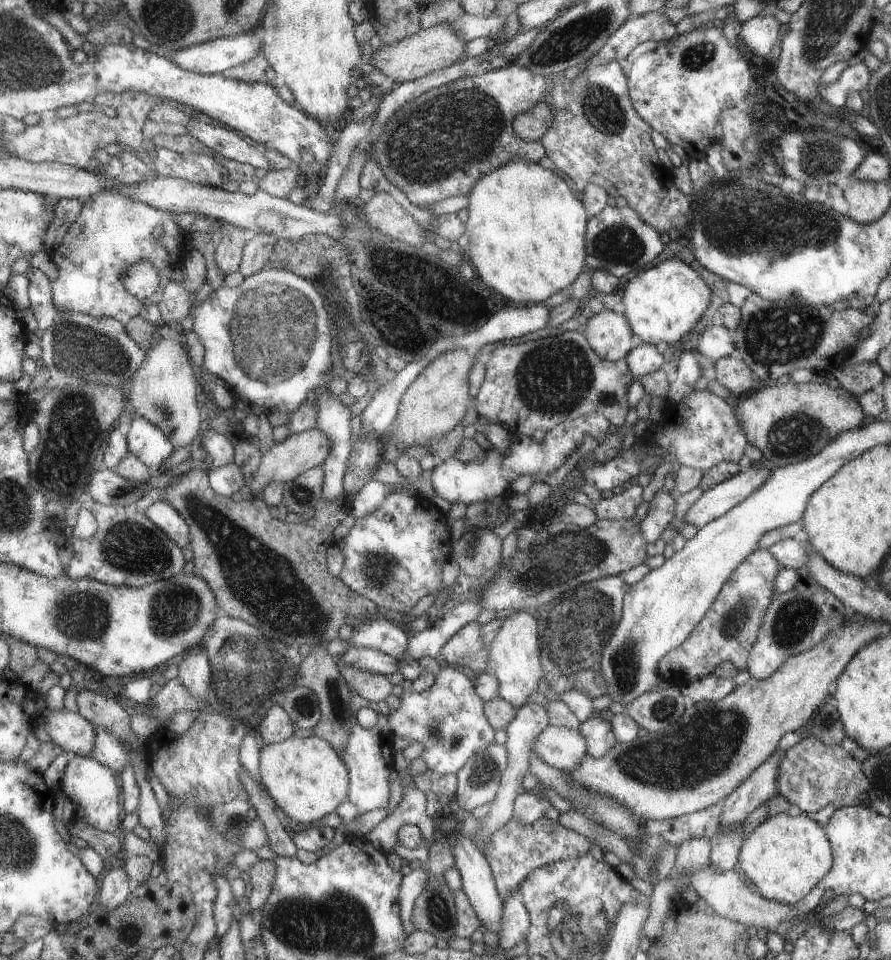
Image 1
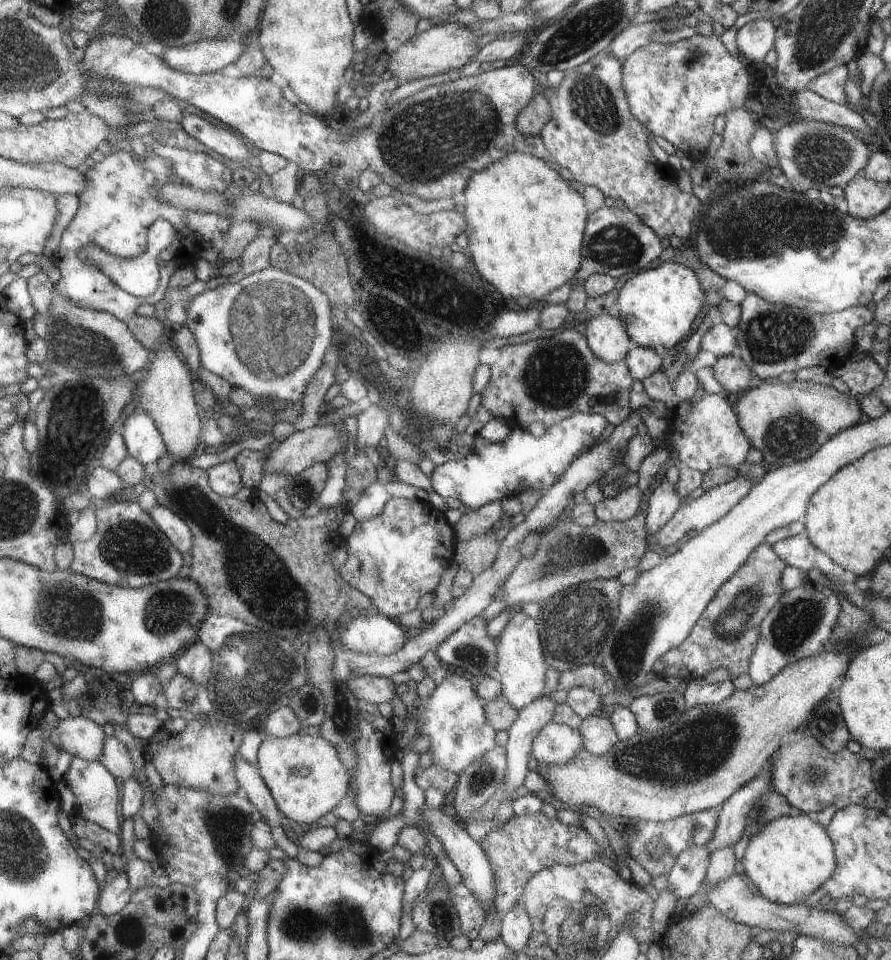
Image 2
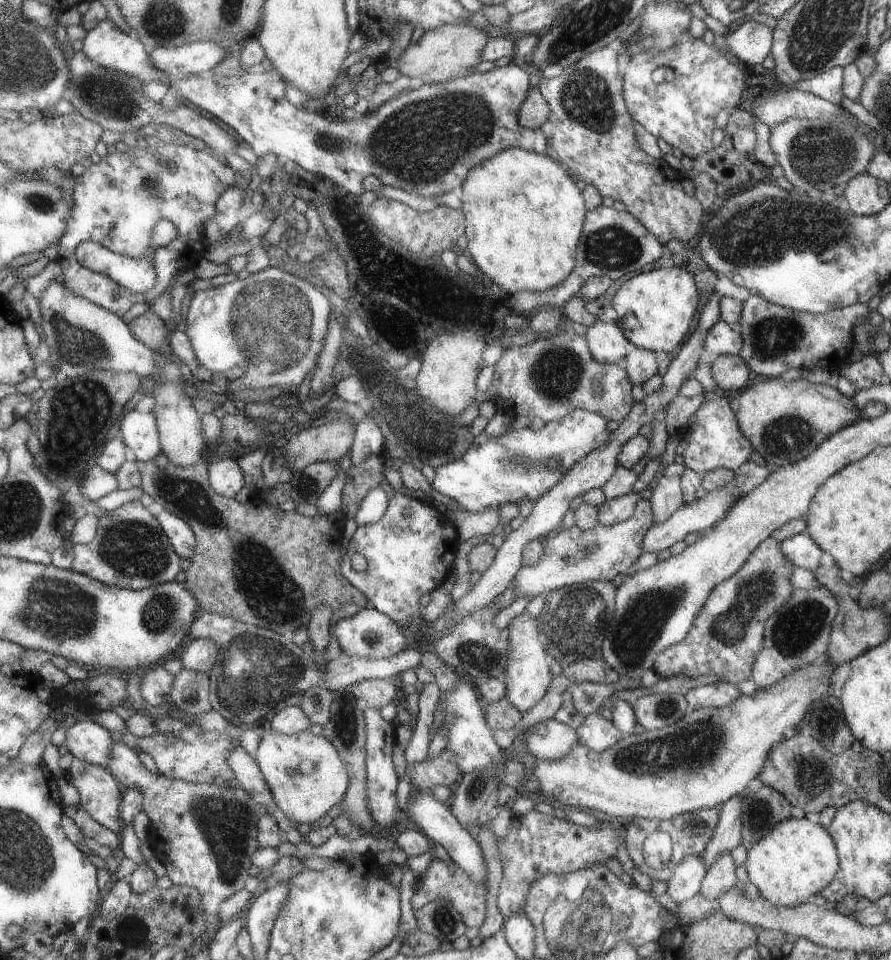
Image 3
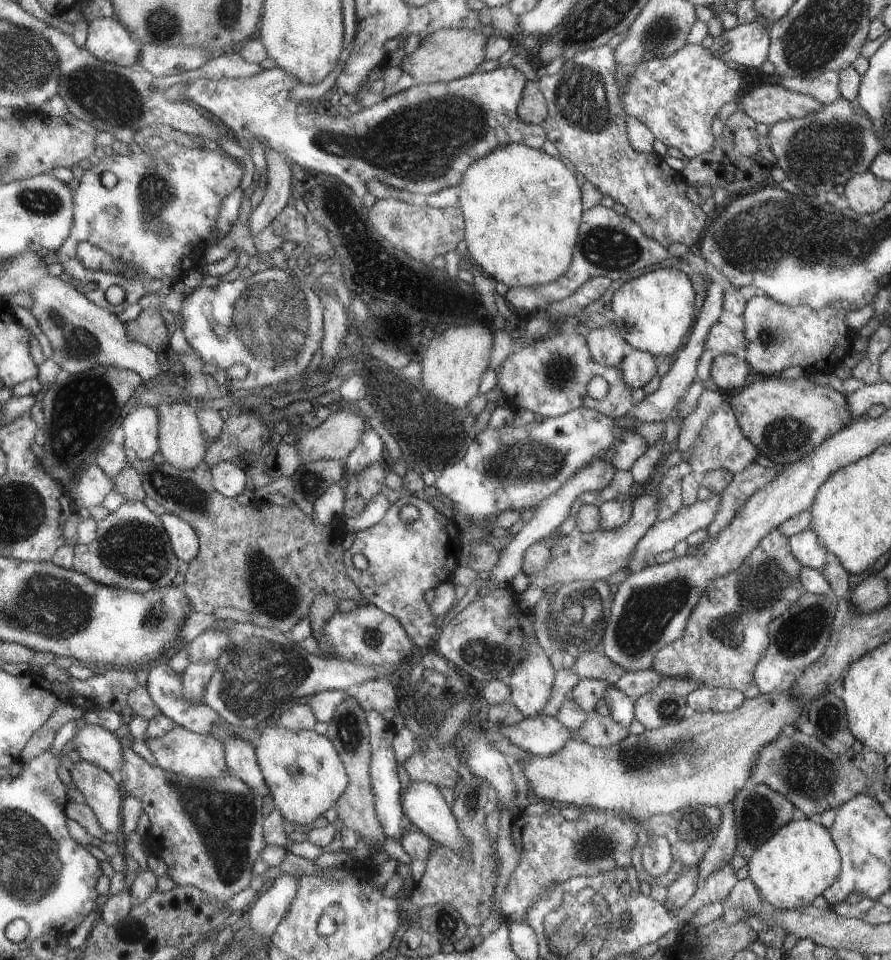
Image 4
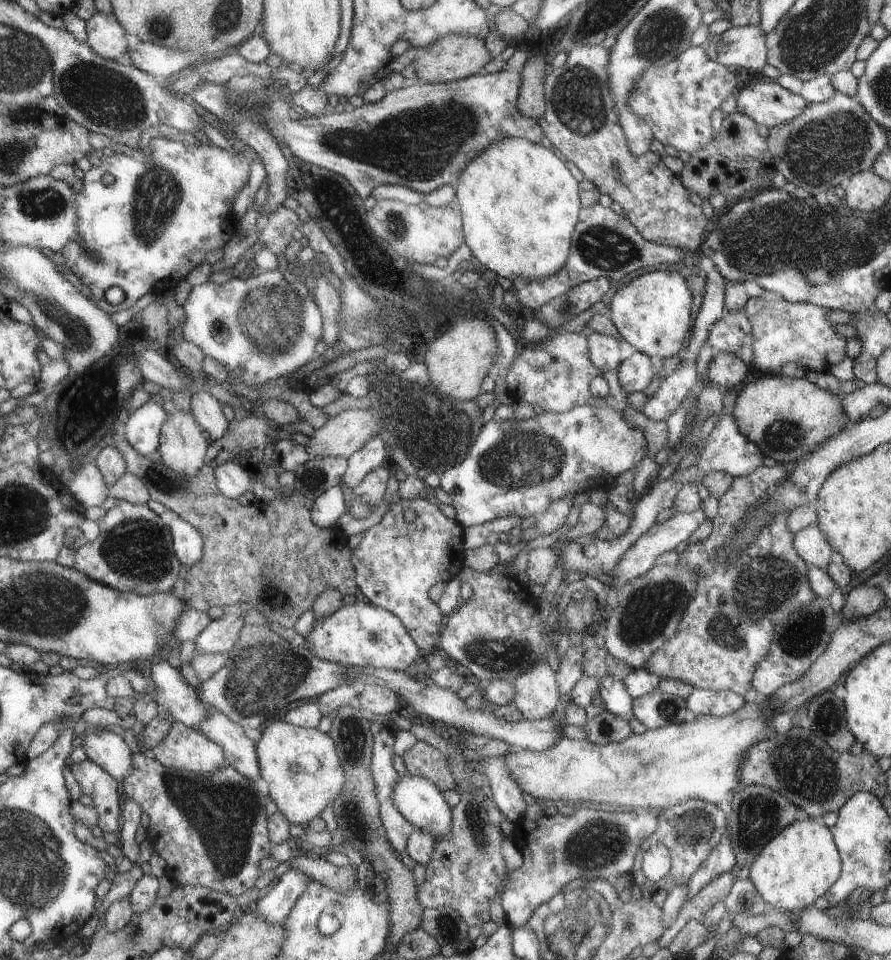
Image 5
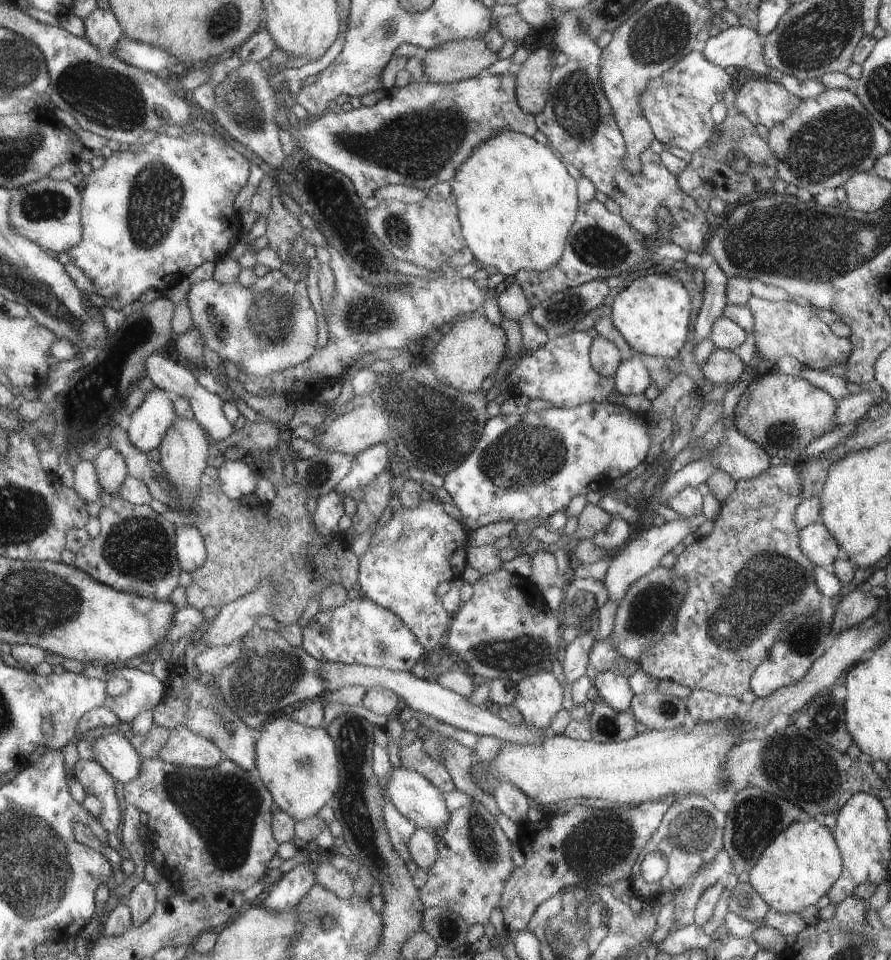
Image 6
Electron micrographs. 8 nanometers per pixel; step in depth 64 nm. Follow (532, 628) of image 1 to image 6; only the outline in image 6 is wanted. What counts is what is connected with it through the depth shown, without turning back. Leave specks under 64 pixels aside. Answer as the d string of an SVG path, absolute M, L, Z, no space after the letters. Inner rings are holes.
M552 671L538 672L516 683L513 705L520 710L523 722L549 731L552 720L562 710L562 686Z

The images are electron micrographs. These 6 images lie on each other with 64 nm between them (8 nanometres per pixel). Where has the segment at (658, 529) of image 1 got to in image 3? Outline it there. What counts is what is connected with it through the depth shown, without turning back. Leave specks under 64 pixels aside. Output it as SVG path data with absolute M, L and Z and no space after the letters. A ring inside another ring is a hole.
M678 460L666 467L660 474L658 483L650 496L650 506L654 524L660 524L672 516L684 503L680 486L680 477L686 470L682 461Z

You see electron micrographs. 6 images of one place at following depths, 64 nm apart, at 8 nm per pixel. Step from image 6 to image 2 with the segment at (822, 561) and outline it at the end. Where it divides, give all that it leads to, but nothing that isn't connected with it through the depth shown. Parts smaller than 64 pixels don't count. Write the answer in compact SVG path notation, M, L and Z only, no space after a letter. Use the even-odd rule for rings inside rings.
M795 535L779 541L771 548L787 566L795 567L804 572L816 567L818 549L809 542L806 536Z

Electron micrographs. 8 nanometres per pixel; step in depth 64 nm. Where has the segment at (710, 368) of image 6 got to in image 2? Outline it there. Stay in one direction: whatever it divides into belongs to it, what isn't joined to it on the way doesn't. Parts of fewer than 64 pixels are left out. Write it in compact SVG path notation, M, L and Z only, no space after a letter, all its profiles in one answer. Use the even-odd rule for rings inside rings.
M734 354L718 358L713 373L715 380L728 393L740 394L747 391L732 408L742 433L751 446L762 452L764 464L769 468L782 467L809 458L838 432L858 425L864 419L859 399L850 392L838 392L831 385L779 381L751 389L752 372Z

